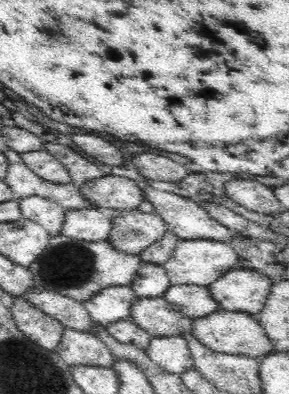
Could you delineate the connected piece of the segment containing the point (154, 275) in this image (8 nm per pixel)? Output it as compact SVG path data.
M143 263L130 286L137 298L162 298L171 283L163 266Z

